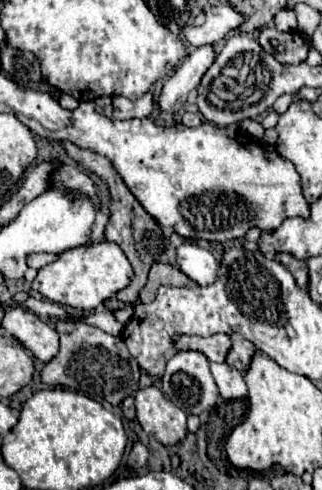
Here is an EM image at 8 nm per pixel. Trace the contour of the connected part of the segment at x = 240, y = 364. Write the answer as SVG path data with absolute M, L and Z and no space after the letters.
M230 334L230 340L232 340L232 348L228 350L228 356L226 356L226 364L244 372L250 364L250 356L256 352L254 344L250 344L244 336L240 334Z

